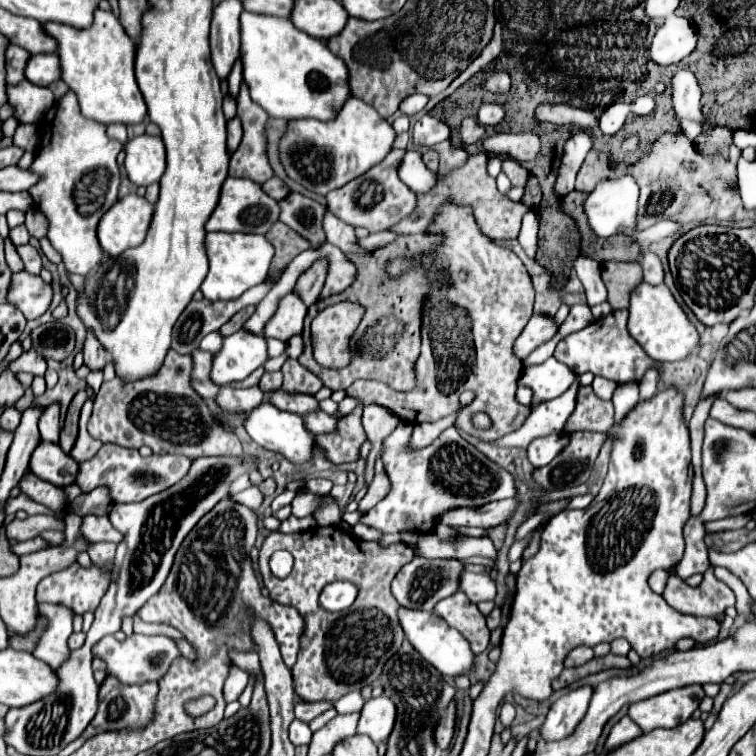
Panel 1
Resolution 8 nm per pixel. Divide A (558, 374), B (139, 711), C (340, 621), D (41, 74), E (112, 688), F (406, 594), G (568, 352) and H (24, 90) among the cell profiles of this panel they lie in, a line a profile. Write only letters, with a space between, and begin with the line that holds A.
A
B E
C
D
F
G
H

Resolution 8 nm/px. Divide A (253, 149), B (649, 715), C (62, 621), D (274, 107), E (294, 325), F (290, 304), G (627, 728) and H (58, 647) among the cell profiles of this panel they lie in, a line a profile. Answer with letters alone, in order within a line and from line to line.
A
B
C H
D
E F
G

